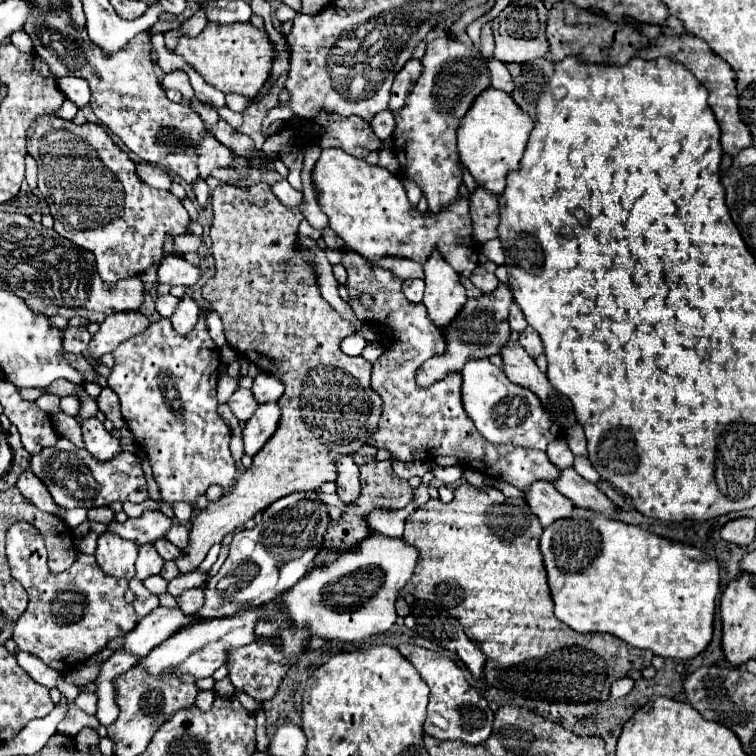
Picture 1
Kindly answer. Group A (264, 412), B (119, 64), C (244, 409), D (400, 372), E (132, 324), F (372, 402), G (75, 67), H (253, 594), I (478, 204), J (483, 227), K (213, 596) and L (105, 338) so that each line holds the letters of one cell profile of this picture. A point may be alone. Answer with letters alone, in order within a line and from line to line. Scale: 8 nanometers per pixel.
A
B G
C
D
E L
F
H K
I J

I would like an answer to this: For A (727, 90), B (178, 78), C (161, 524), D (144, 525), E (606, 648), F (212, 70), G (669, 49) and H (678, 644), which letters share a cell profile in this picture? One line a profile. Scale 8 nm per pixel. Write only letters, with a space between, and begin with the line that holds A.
A G
B
C D
E
F
H

